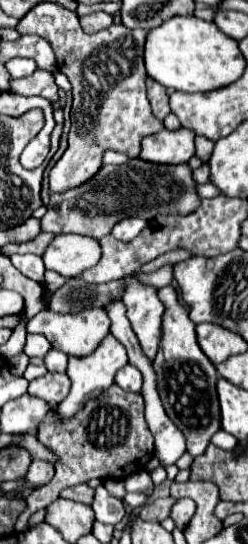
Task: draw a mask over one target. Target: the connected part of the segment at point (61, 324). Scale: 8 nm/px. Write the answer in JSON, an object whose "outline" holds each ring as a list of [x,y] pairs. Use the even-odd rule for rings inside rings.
{"outline":[[[46,308],[46,310],[40,310],[28,322],[28,332],[44,334],[48,338],[48,342],[52,344],[52,348],[62,350],[70,356],[92,354],[98,348],[98,342],[102,342],[102,338],[106,338],[108,328],[110,328],[110,318],[104,308],[88,308],[78,314],[58,314],[58,312],[52,312]]]}

